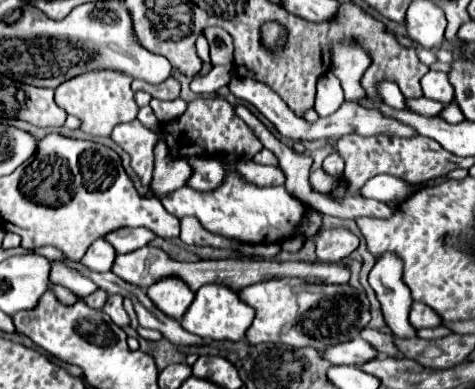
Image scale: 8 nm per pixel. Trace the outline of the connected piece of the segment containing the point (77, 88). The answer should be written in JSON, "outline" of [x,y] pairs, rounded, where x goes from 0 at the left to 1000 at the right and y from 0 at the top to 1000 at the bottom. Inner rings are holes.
{"outline":[[[198,180],[198,185],[181,185],[173,195],[160,195],[152,206],[131,211],[118,226],[118,267],[126,267],[126,278],[135,278],[143,293],[168,303],[173,334],[177,334],[173,339],[168,329],[152,337],[141,332],[141,352],[171,360],[185,357],[213,370],[211,362],[219,362],[221,350],[232,355],[232,339],[244,319],[282,308],[291,293],[291,272],[282,262],[282,237],[274,231],[274,211],[278,208],[280,201],[261,195],[253,185]]]}

